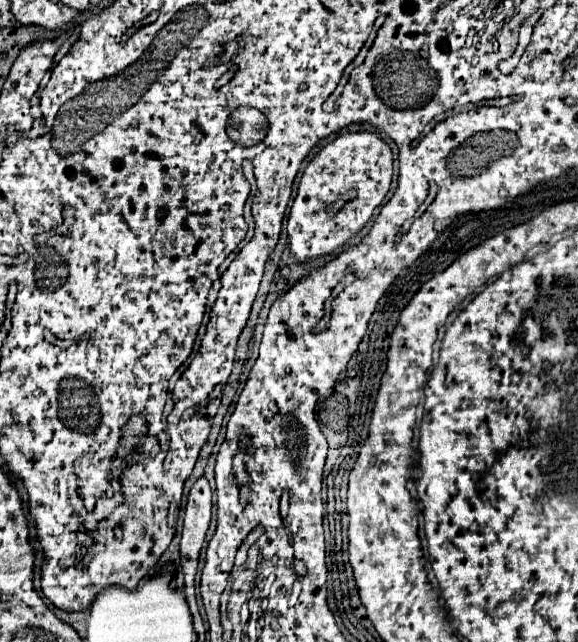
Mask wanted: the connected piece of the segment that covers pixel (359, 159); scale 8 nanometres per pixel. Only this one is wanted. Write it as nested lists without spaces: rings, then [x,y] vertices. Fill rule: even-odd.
[[[345,133],[325,145],[303,171],[297,197],[293,201],[287,235],[291,255],[307,263],[325,253],[333,253],[351,241],[371,219],[389,191],[393,173],[393,153],[375,133]]]

